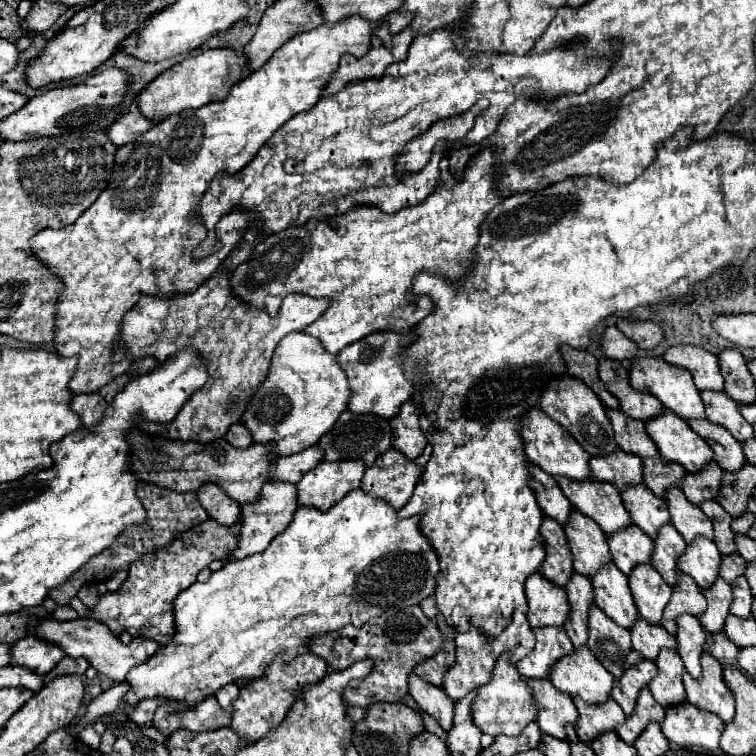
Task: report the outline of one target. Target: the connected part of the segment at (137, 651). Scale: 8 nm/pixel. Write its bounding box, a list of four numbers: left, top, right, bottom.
[32,616,158,682]

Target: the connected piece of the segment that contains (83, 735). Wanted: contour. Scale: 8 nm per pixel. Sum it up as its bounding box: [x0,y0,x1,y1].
[80,728,100,750]

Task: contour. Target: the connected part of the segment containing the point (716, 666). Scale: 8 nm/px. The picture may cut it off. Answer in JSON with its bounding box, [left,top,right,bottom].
[684,654,734,722]

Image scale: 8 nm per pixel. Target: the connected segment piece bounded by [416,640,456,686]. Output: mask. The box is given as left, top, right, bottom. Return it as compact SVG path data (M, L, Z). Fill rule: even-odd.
M444 640L442 648L432 656L426 658L422 664L416 666L416 674L428 682L432 682L434 686L442 686L442 678L446 674L446 670L454 664L456 656L454 656L454 640Z

